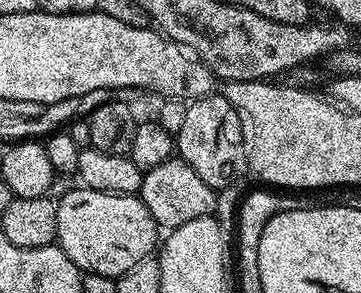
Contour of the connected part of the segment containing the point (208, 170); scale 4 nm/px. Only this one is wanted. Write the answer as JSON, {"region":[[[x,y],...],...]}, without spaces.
{"region":[[[223,93],[205,94],[188,102],[186,120],[174,136],[174,146],[179,157],[183,158],[206,184],[219,192],[224,187],[239,182],[249,169],[248,147],[246,145],[246,126],[239,110],[233,108]]]}

